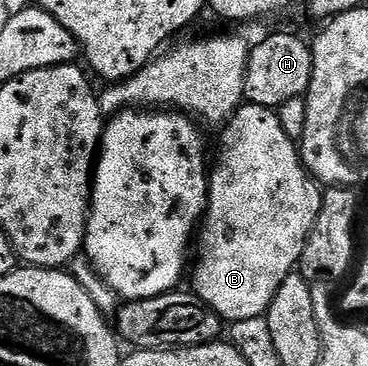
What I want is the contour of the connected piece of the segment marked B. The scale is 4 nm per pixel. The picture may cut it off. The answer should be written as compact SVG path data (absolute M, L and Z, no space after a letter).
M245 102L236 108L220 135L220 156L214 159L208 181L208 209L198 231L200 260L192 275L191 290L229 324L263 316L282 281L297 270L306 241L324 203L321 184L304 166L297 144L282 129L279 114L271 107Z

